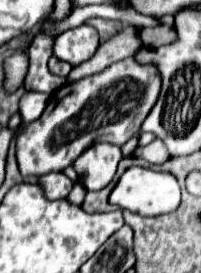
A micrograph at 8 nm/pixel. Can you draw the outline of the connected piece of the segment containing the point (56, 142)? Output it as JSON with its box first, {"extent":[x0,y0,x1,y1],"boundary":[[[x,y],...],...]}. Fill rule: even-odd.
{"extent":[17,57,161,177],"boundary":[[[135,57],[121,59],[101,73],[83,77],[75,83],[67,83],[53,93],[45,113],[23,127],[17,137],[17,163],[23,177],[41,177],[51,171],[63,171],[65,167],[73,165],[73,161],[91,145],[97,143],[111,143],[111,145],[125,145],[133,135],[141,131],[145,117],[155,107],[161,93],[161,73],[153,63],[139,63]]]}

